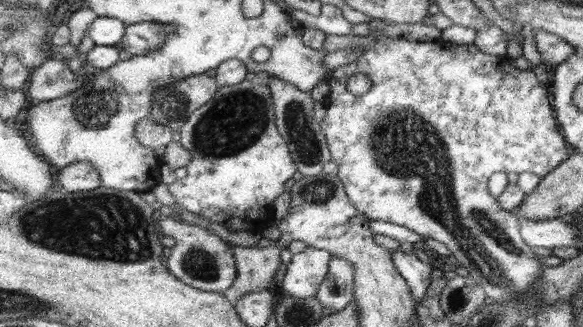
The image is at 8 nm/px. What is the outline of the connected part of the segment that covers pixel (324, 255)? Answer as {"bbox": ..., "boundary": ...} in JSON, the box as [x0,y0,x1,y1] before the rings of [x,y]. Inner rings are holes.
{"bbox":[282,246,333,298],"boundary":[[[312,246],[292,255],[291,262],[287,263],[282,288],[299,298],[317,297],[333,257],[330,252]]]}

